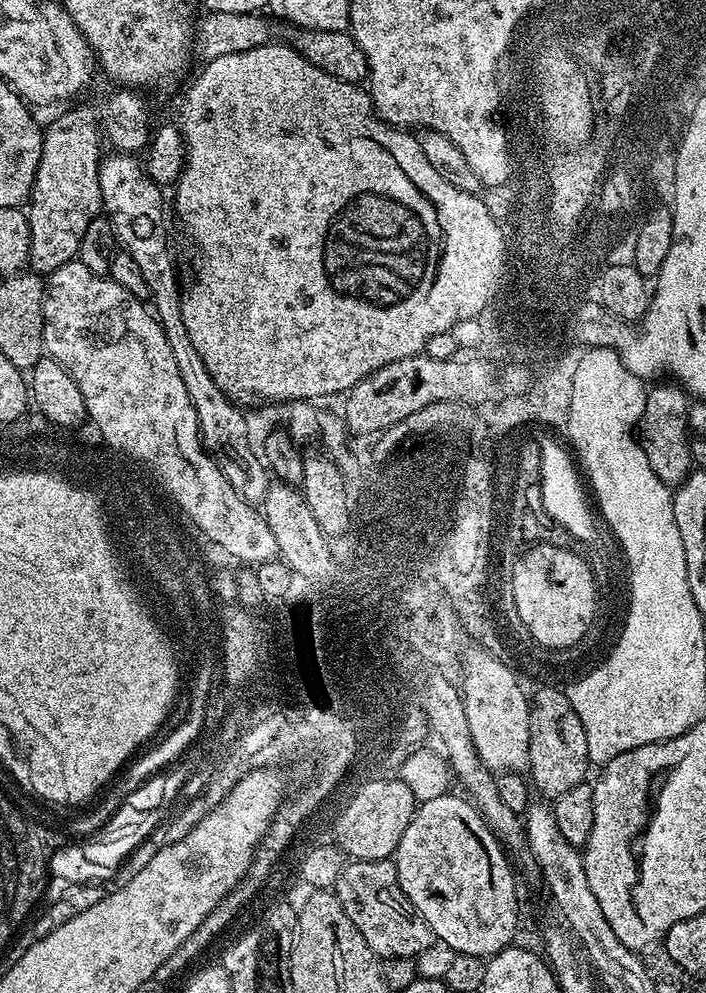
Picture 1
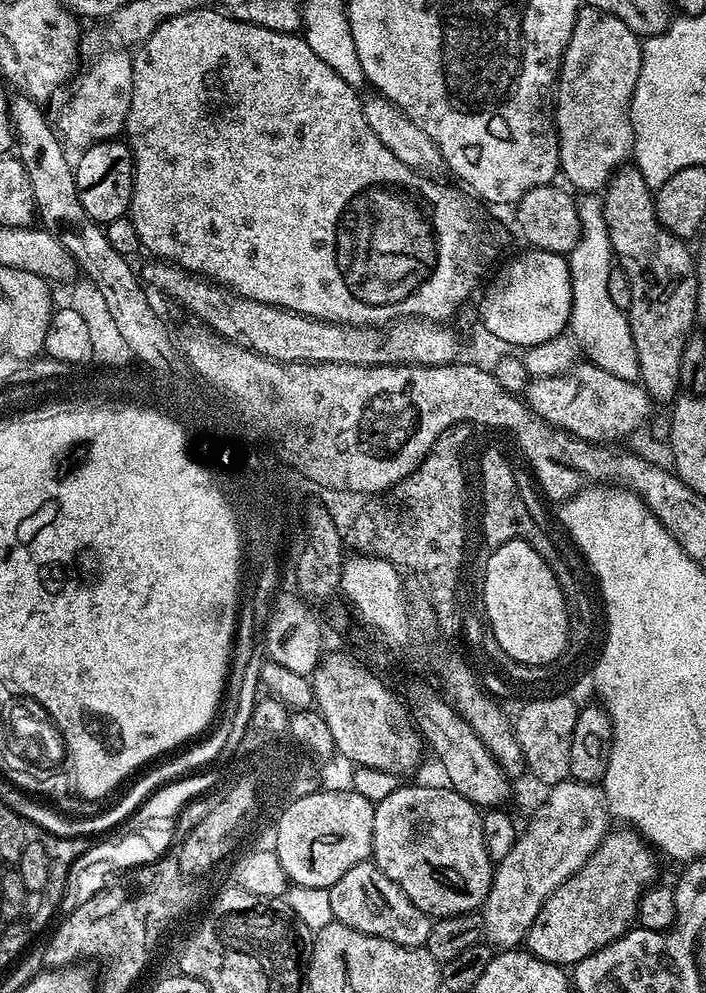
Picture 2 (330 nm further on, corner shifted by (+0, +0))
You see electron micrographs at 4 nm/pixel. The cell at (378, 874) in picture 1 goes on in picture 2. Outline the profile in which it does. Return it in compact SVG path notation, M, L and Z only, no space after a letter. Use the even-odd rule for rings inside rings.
M365 862L346 870L346 874L342 874L342 878L338 878L338 882L334 882L334 886L328 889L328 893L335 923L350 926L367 936L386 938L407 948L427 945L433 917L418 910L418 906L414 906L414 902L410 902L403 890L390 878L386 878L386 874L382 874L375 863Z

